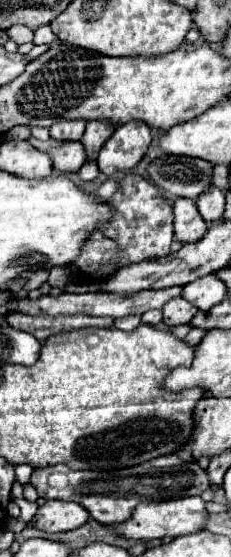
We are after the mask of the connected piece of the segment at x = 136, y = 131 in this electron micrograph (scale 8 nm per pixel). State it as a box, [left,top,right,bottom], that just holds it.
[97,121,153,177]

